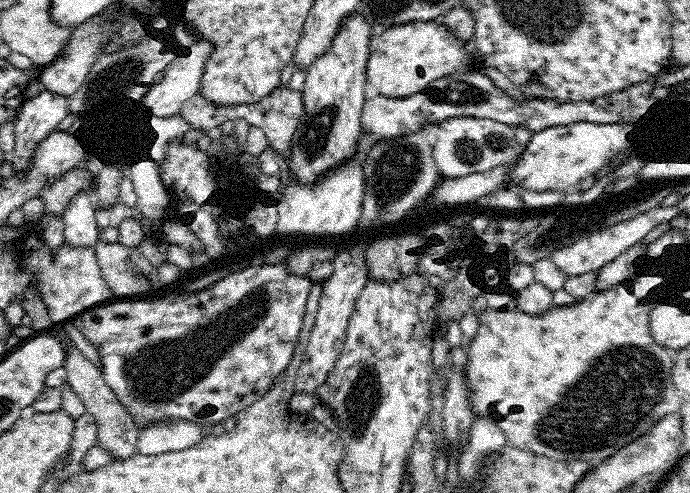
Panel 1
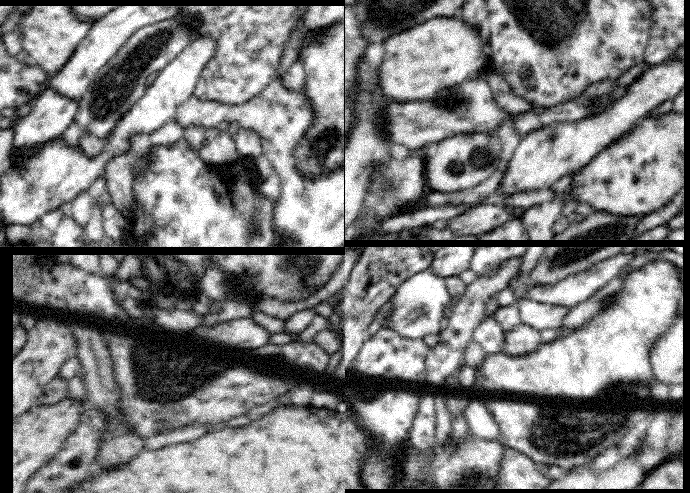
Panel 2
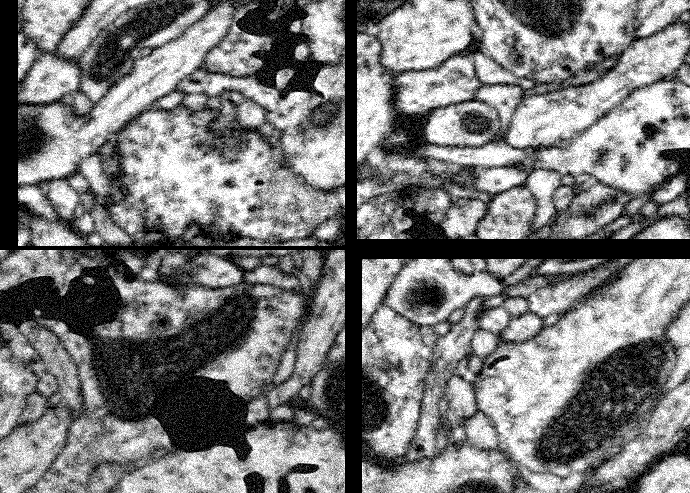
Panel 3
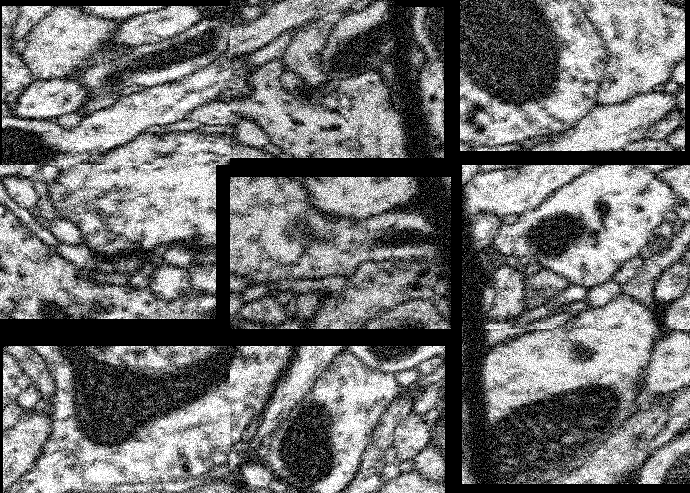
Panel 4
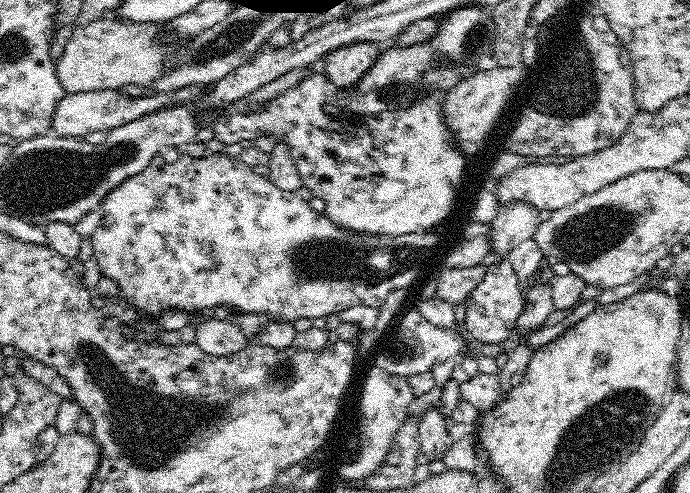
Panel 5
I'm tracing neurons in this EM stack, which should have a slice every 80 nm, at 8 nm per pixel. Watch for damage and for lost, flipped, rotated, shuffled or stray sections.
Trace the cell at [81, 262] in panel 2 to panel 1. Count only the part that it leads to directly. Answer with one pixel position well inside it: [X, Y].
[80, 223]

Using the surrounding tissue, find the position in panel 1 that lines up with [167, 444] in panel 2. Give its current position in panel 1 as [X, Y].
[161, 452]

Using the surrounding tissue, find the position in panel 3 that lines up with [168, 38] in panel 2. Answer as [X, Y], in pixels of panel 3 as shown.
[163, 19]

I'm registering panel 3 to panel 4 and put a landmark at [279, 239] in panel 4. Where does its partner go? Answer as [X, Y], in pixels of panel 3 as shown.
[283, 205]

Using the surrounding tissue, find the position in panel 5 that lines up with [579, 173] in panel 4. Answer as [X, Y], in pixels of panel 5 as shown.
[617, 177]

